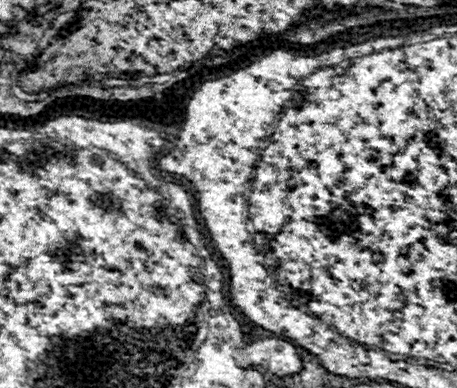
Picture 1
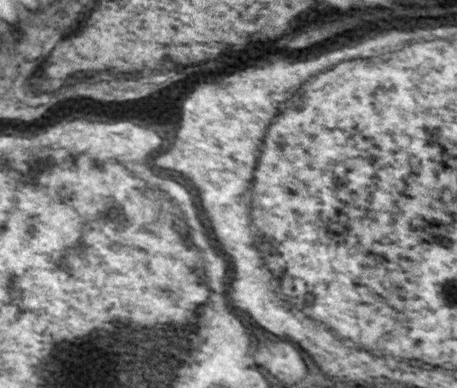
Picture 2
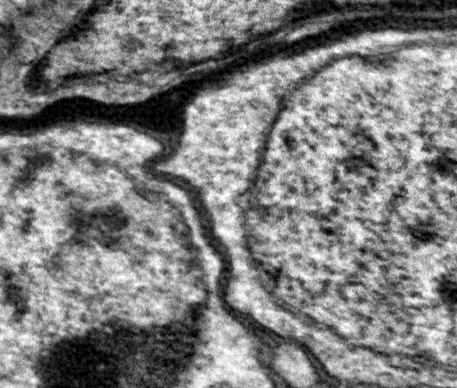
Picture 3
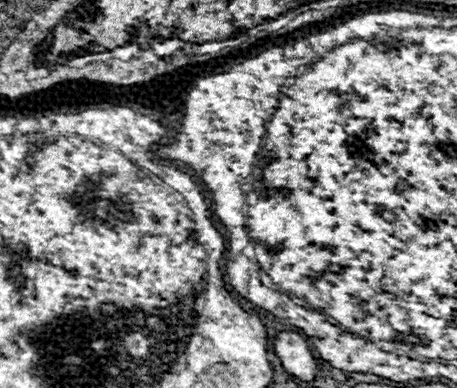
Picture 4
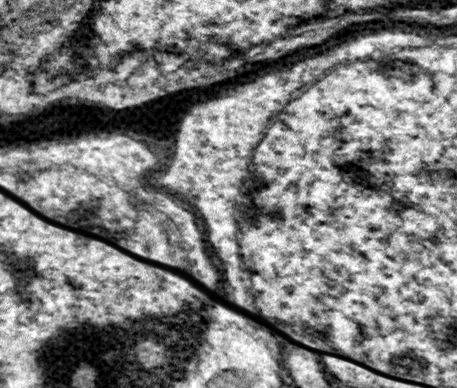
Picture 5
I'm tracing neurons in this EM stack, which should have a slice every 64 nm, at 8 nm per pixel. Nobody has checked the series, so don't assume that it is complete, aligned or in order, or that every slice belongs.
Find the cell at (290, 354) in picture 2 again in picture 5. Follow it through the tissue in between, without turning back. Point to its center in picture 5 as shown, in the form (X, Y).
(306, 368)

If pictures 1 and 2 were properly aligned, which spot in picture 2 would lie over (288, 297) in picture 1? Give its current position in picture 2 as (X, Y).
(292, 300)

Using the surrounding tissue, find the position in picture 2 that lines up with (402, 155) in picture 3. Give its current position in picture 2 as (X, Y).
(404, 151)

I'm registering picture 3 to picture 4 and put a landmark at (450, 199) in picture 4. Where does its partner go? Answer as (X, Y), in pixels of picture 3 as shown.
(441, 214)

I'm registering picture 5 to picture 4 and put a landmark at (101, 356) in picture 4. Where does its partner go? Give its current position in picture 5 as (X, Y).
(111, 368)

